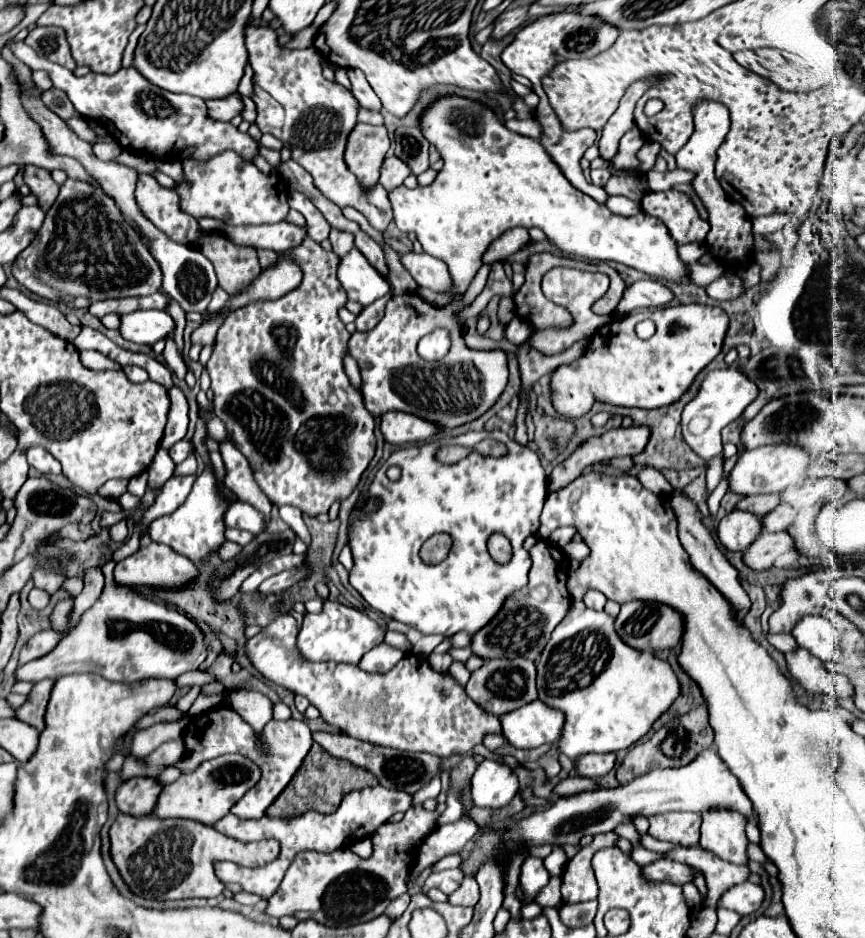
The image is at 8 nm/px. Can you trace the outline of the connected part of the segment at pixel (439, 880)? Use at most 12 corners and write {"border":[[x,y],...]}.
{"border":[[446,869],[424,881],[422,893],[456,891],[464,879],[460,869]]}

